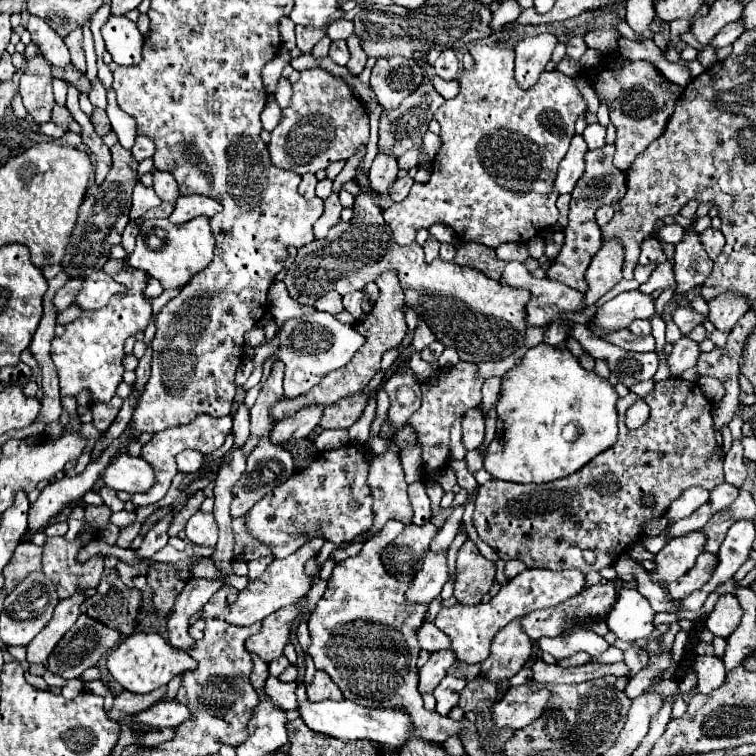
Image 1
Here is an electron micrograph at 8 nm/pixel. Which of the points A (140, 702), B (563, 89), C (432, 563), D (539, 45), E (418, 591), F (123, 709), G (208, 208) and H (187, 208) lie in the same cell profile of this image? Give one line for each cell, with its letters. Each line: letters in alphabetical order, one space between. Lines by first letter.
A F
B
C E
D
G H

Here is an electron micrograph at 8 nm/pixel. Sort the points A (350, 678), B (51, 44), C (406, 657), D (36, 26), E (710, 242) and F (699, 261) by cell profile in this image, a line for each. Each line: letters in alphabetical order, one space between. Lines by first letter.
A C
B D
E
F

